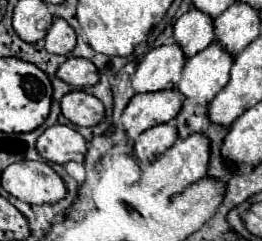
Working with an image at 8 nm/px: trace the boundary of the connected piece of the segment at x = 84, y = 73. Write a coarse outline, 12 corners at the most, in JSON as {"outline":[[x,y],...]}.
{"outline":[[68,57],[58,77],[72,87],[92,87],[100,79],[96,65]]}

